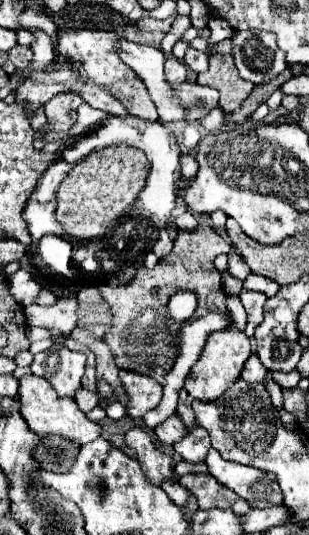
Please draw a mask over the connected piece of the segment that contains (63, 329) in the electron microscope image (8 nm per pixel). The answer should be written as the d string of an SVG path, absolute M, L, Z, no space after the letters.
M71 296L71 298L59 300L55 306L49 306L49 308L31 304L31 306L24 307L24 312L27 314L29 327L59 330L63 336L69 336L73 332L73 328L77 326L75 308L77 308L77 298Z

